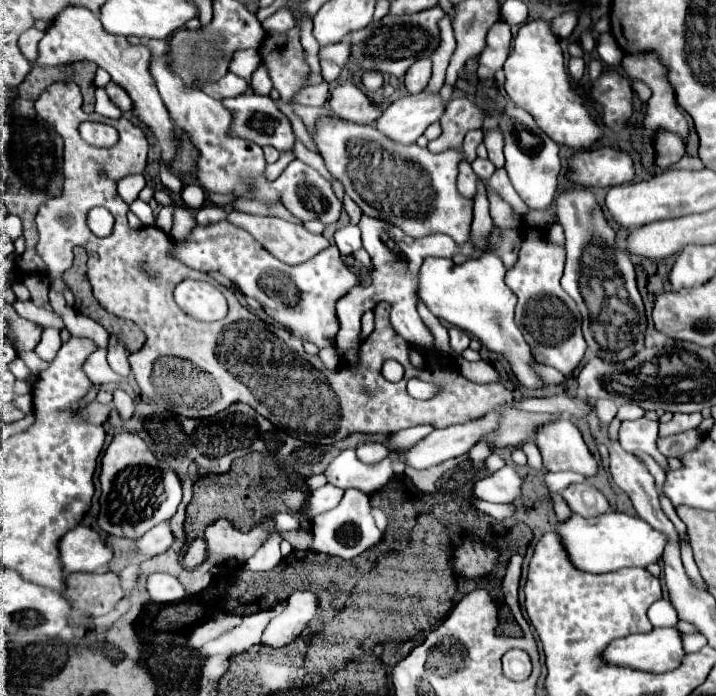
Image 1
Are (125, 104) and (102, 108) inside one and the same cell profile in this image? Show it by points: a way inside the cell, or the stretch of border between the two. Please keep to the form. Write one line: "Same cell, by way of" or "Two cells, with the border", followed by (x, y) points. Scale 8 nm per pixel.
Two cells, with the border (104, 88), (111, 101), (114, 101), (115, 105), (118, 105), (119, 109), (123, 112)

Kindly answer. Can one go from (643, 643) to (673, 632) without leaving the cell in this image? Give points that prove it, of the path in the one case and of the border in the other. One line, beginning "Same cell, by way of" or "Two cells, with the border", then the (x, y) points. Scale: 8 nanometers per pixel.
Same cell, by way of (663, 644)

